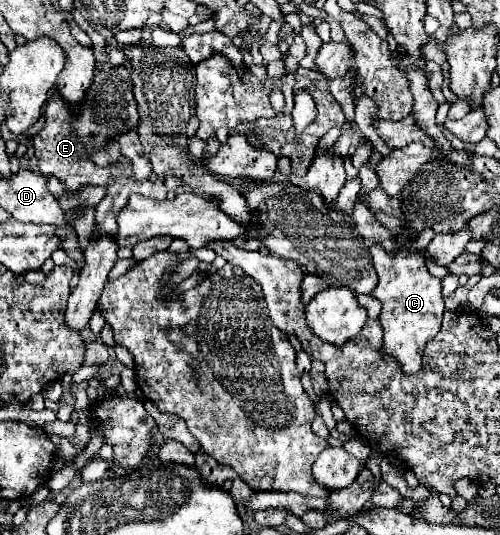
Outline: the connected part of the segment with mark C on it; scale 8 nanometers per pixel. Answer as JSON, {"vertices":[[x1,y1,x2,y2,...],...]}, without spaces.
{"vertices":[[373,245,371,257,379,277,379,283,371,291,371,297,381,301,379,315,379,323,383,329,381,353,397,359,405,375,413,375,421,369,421,355,425,343,431,337,435,337,441,327,441,317,445,311,441,297,441,279,433,277,427,271,425,257,421,253,399,251,397,255,391,255,381,245]]}

